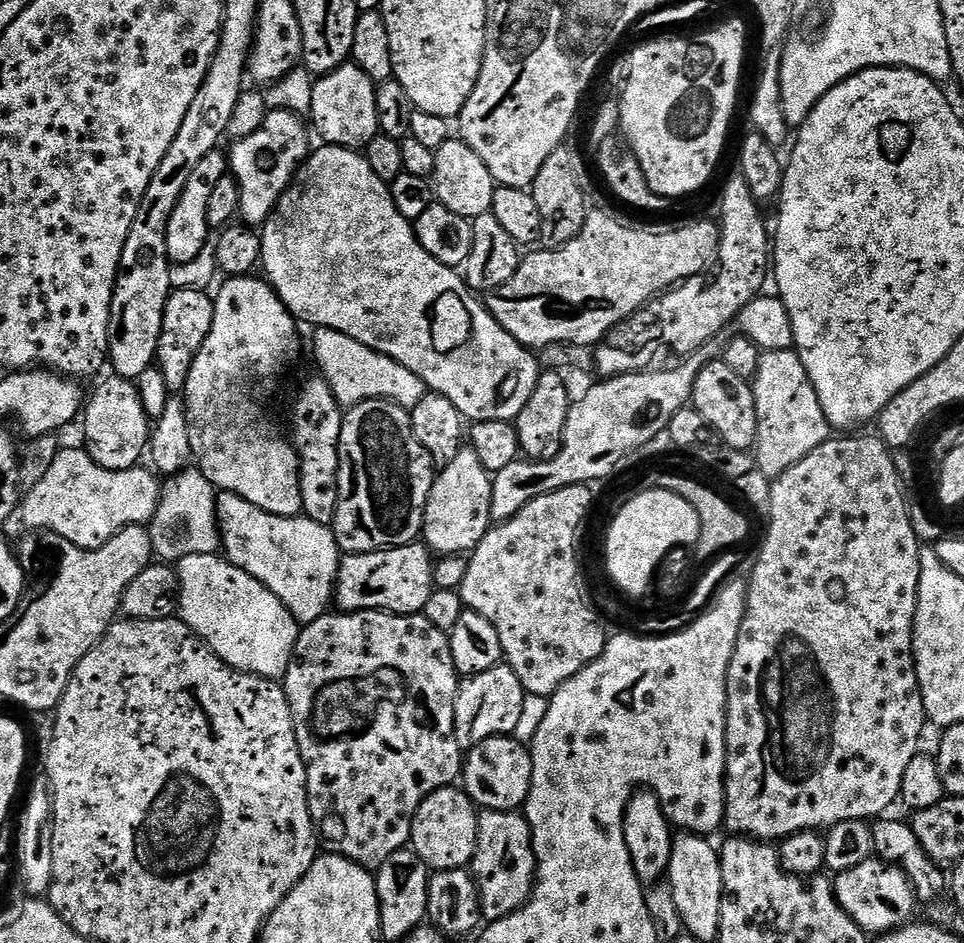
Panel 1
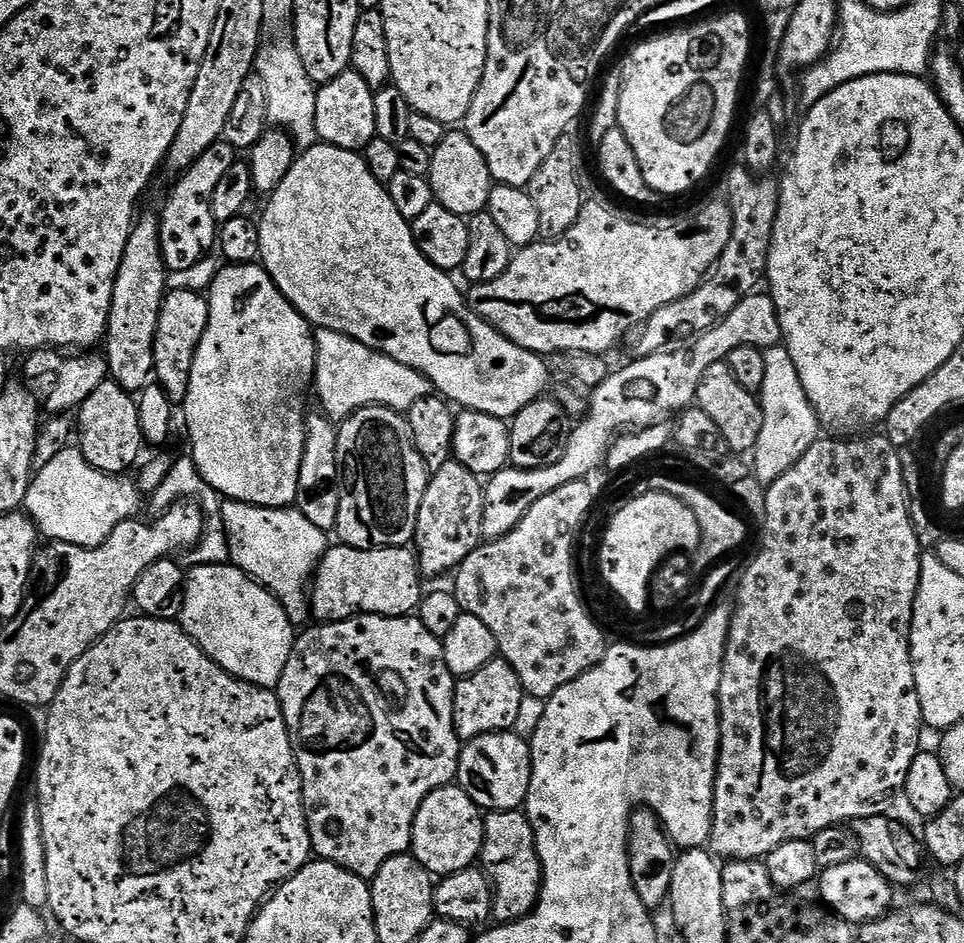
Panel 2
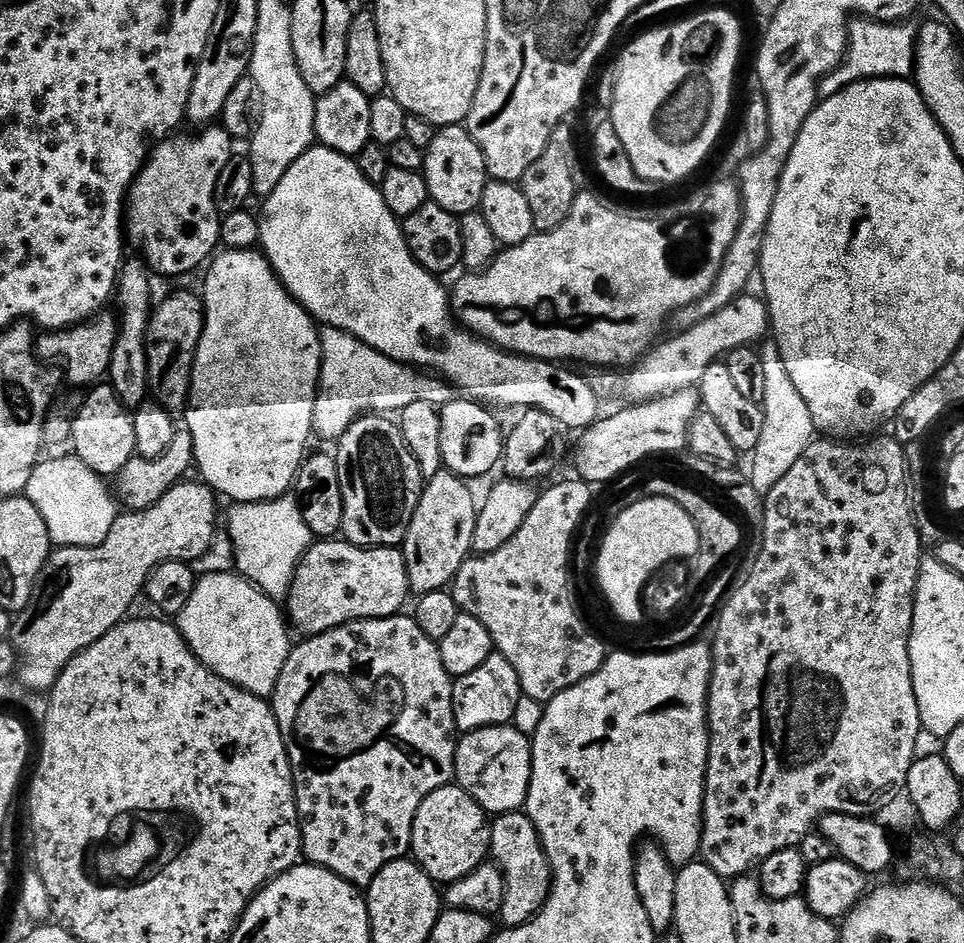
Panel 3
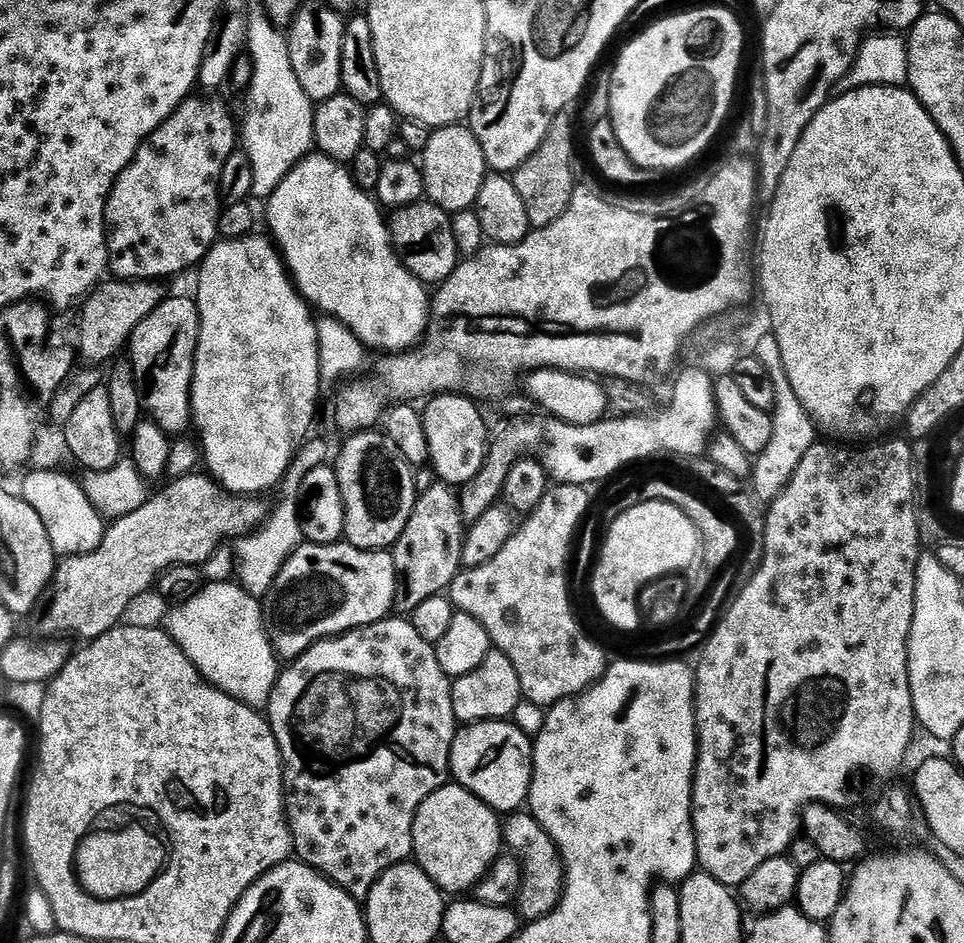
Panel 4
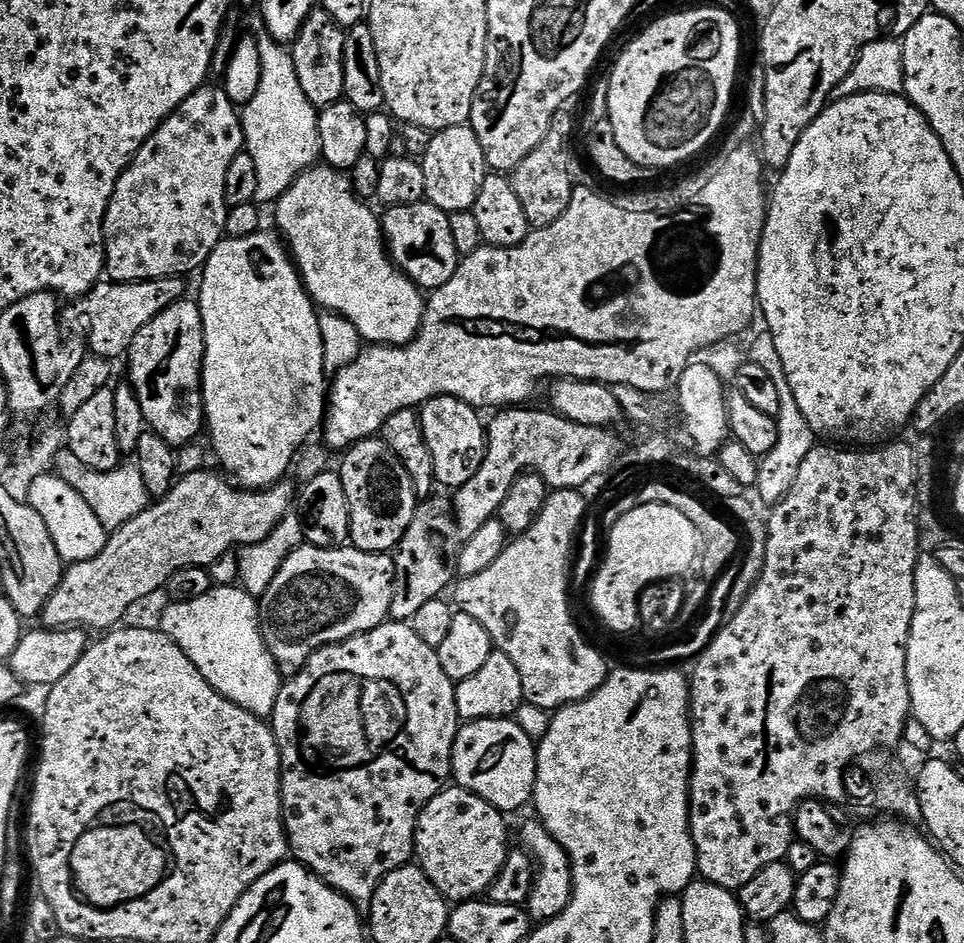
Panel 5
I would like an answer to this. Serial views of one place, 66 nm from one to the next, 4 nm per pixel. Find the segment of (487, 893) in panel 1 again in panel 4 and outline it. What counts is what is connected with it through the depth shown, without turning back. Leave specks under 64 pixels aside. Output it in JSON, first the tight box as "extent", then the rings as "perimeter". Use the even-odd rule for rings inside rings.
{"extent":[503,810,564,921],"perimeter":[[[517,810],[503,821],[503,847],[515,857],[520,864],[520,891],[516,893],[514,911],[521,921],[541,920],[545,914],[552,912],[560,904],[560,895],[564,892],[564,863],[560,860],[560,851],[556,843],[548,837],[546,830],[527,811]]]}

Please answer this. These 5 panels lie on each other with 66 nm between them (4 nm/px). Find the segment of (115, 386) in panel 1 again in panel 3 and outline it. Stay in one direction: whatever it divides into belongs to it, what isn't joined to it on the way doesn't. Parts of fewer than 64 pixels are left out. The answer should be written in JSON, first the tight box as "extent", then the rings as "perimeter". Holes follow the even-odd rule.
{"extent":[70,382,136,478],"perimeter":[[[101,382],[85,395],[84,404],[74,418],[70,448],[90,470],[105,478],[115,478],[136,455],[132,412],[125,408],[111,383]]]}

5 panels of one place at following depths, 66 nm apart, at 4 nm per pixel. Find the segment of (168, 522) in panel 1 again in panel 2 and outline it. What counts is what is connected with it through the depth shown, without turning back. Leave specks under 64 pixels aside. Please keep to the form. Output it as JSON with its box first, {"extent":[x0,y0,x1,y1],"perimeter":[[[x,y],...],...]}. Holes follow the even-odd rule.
{"extent":[146,456,229,568],"perimeter":[[[190,456],[176,458],[171,466],[169,474],[158,489],[149,495],[146,510],[148,508],[151,517],[162,515],[169,506],[179,503],[184,499],[197,501],[204,512],[204,533],[197,546],[187,551],[188,558],[184,560],[187,567],[193,568],[198,565],[218,565],[229,561],[229,544],[226,542],[225,518],[223,514],[223,499],[220,493],[210,487],[202,478],[197,464]]]}

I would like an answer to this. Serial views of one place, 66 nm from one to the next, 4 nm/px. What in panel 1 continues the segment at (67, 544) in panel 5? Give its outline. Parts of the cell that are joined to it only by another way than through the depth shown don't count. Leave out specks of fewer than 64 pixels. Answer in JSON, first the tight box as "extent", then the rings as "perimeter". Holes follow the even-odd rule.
{"extent":[18,446,161,548],"perimeter":[[[64,446],[51,463],[50,470],[43,475],[42,482],[26,492],[19,506],[18,516],[24,519],[25,529],[53,532],[66,538],[66,542],[74,542],[74,546],[79,548],[100,548],[110,542],[110,538],[117,536],[123,528],[129,528],[132,524],[150,524],[159,504],[161,485],[161,481],[156,481],[144,466],[126,470],[106,470],[94,463],[83,447]]]}

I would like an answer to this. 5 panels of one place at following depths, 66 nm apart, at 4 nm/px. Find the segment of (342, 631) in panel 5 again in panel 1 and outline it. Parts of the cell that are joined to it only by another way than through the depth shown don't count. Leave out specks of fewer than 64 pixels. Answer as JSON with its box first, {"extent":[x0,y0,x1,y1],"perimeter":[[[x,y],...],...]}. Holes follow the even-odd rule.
{"extent":[335,542,434,616],"perimeter":[[[423,542],[384,548],[381,552],[353,552],[345,555],[340,561],[340,569],[336,575],[335,607],[346,612],[393,612],[399,616],[423,613],[434,590],[432,560],[434,561],[433,553],[429,552],[427,544]]]}

